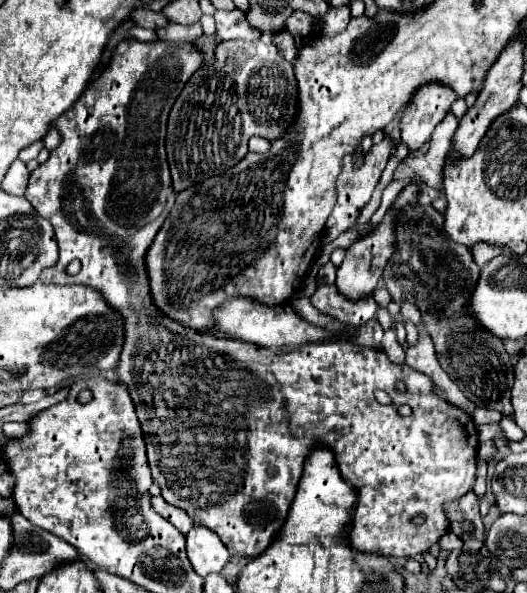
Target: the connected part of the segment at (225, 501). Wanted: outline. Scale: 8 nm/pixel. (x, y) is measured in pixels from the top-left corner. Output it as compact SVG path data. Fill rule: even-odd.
M123 41L117 45L103 73L85 89L79 101L53 123L53 127L61 131L63 141L51 151L49 161L31 173L25 193L33 209L53 225L59 243L59 261L41 273L41 281L93 287L113 311L121 313L125 343L117 377L131 393L145 435L153 481L161 487L161 497L167 503L183 509L195 525L217 533L233 557L253 559L271 545L285 523L305 457L315 445L333 449L341 476L345 481L351 478L357 491L357 511L351 531L353 547L361 551L381 551L387 557L421 555L449 531L445 503L461 499L475 485L479 435L469 413L437 397L433 393L433 381L427 375L407 363L391 363L377 347L339 341L303 345L295 351L261 349L245 341L219 339L189 329L165 317L165 313L153 305L145 253L159 231L159 225L151 223L165 211L167 201L173 197L165 155L165 125L173 101L201 65L201 53L193 45ZM73 259L81 261L77 275L67 273L67 265ZM399 379L409 379L409 389L403 393L397 391ZM375 389L385 391L391 403L381 405L373 395ZM403 403L413 407L409 417L397 413L397 407ZM287 407L301 407L301 411L289 413ZM415 515L423 515L425 521L415 525Z

